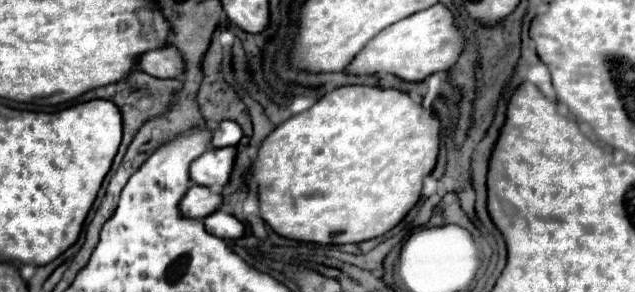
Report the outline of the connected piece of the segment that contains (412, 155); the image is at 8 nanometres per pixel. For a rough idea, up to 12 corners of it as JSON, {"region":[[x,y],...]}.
{"region":[[341,86],[259,146],[261,218],[289,240],[391,230],[439,118]]}

